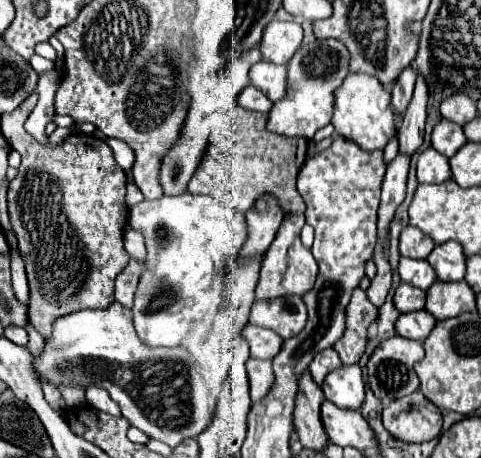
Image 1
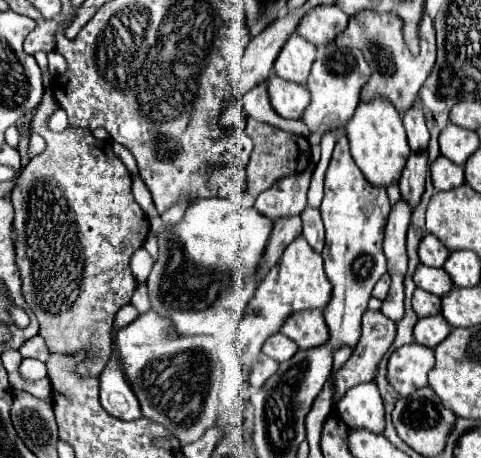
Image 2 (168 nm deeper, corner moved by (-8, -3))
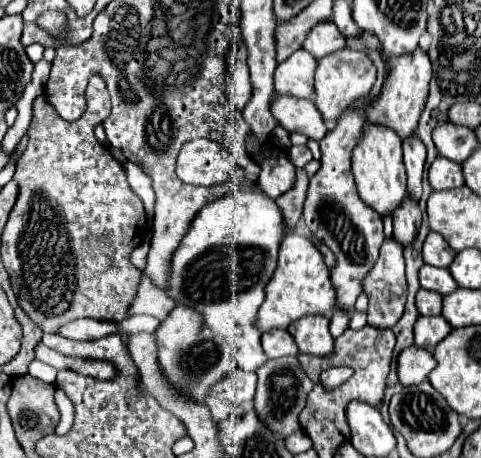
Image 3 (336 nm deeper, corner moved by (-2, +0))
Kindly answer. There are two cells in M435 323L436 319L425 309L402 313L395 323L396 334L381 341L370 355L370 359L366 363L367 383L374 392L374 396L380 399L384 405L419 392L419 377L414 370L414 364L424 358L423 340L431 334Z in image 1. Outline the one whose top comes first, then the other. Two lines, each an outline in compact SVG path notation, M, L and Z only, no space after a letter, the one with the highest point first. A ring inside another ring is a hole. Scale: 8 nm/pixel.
M425 309L402 313L395 323L397 335L415 342L423 342L435 327L436 319Z
M395 334L381 341L366 363L367 383L371 391L374 392L374 396L380 399L384 405L387 405L396 399L419 392L419 377L414 370L414 364L421 361L424 354L423 342L408 340L401 335Z

